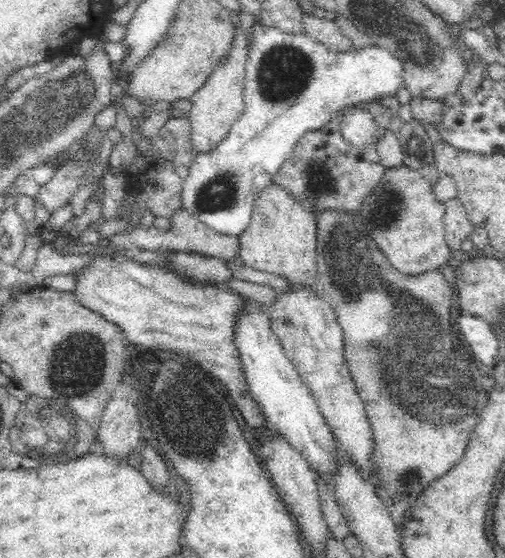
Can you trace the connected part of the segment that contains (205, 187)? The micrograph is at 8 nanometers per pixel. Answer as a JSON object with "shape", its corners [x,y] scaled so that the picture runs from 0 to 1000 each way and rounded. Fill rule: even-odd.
{"shape":[[[525,47],[501,50],[505,70],[485,115],[479,204],[426,267],[386,280],[372,317],[356,333],[356,367],[350,371],[350,380],[372,382],[396,401],[444,421],[473,421],[491,409],[505,362],[535,333],[558,287],[570,283],[578,262],[606,233],[638,229],[671,199],[784,172],[792,158],[806,158],[804,113],[768,88],[735,79],[719,86],[697,82],[685,93],[673,93],[646,88],[608,63],[580,65]]]}

